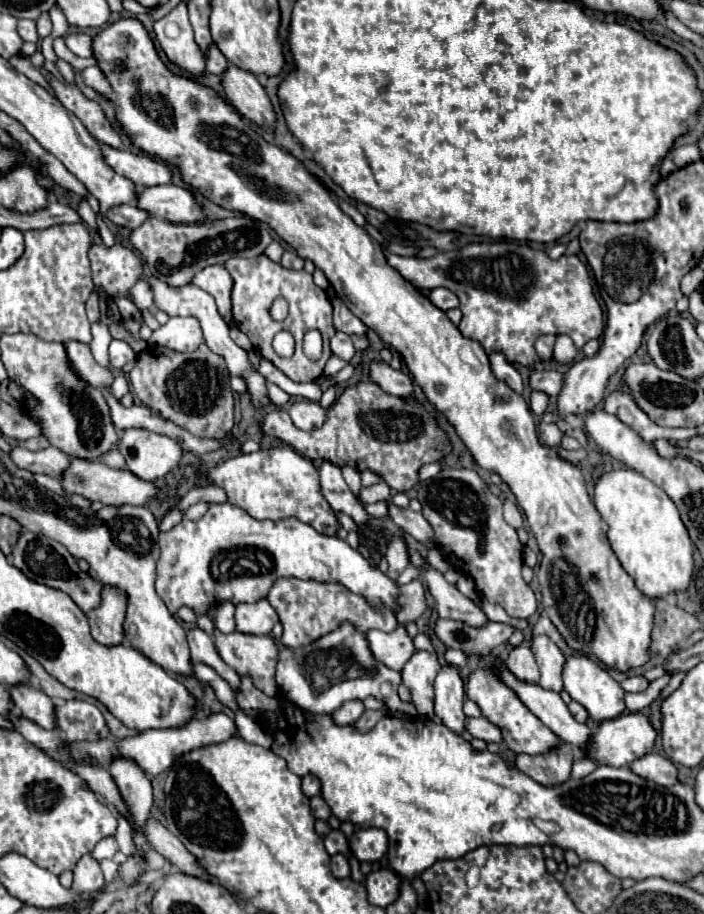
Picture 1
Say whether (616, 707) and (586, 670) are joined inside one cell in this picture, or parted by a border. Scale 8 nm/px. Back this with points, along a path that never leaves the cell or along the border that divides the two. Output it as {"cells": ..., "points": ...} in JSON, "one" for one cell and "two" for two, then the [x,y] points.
{"cells":"one","points":[[601,687]]}

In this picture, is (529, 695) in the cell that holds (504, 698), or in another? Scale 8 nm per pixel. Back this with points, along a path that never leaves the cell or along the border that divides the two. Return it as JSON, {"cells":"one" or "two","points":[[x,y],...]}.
{"cells":"two","points":[[495,667],[500,679],[561,740]]}

